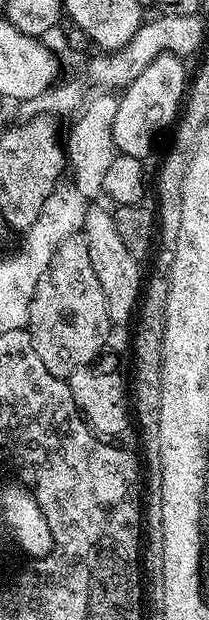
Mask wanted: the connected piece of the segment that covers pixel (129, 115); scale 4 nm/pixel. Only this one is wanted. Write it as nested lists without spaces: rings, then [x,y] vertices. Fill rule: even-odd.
[[[162,54],[137,76],[118,95],[117,118],[113,122],[112,136],[118,153],[144,160],[150,159],[155,137],[180,117],[185,102],[185,91],[189,86],[189,74],[183,67],[184,59],[177,54]]]

